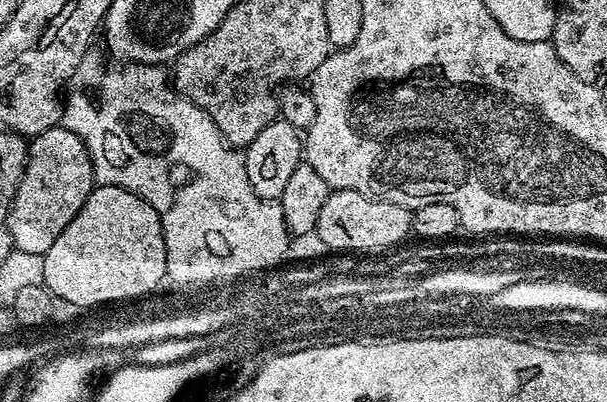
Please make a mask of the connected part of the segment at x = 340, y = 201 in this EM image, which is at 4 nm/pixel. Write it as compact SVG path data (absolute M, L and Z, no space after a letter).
M330 190L323 210L319 212L319 221L317 222L316 238L321 238L321 243L325 247L330 247L333 253L357 253L353 251L363 251L359 253L375 253L371 251L381 251L384 247L387 249L396 248L398 245L406 242L405 234L408 236L411 231L411 211L408 207L400 207L394 203L384 203L382 199L375 199L371 195L364 195L358 191L338 191Z

